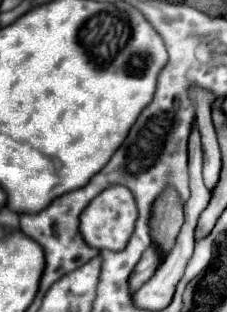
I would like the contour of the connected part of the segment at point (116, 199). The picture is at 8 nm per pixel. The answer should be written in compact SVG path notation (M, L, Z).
M112 185L104 189L98 197L94 197L90 205L80 213L80 235L86 241L86 245L92 249L120 251L126 247L134 231L136 217L138 217L138 209L136 209L132 193L122 185Z

